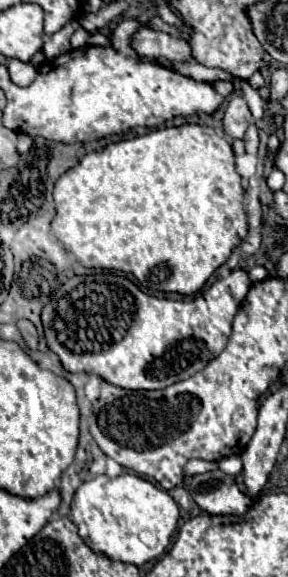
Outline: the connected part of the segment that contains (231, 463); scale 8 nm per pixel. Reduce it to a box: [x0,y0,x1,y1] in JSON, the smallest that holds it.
[217,456,243,476]

